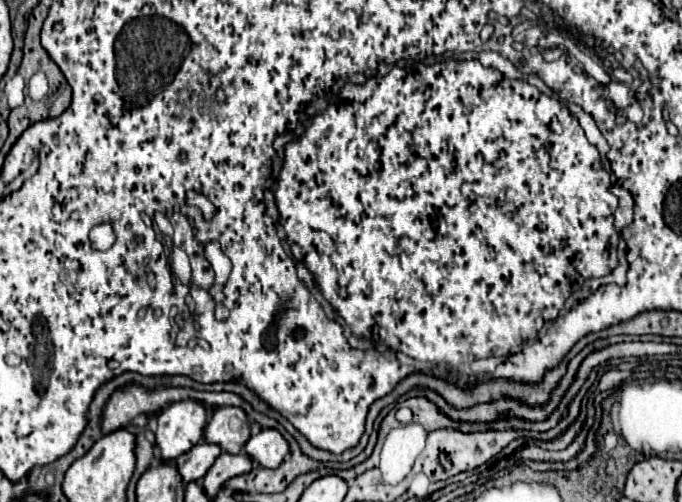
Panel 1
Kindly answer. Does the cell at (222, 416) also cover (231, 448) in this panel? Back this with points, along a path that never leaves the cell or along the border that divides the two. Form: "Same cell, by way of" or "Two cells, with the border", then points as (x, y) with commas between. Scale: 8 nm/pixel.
Same cell, by way of (221, 433)

